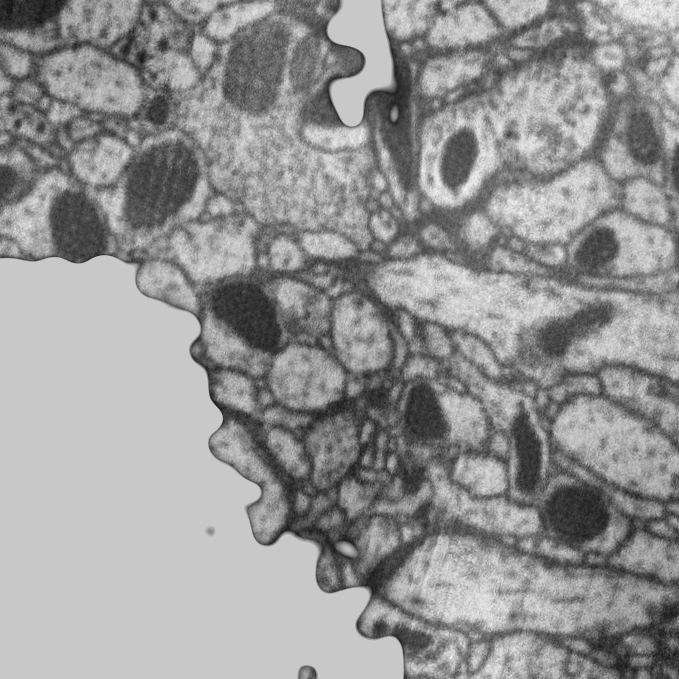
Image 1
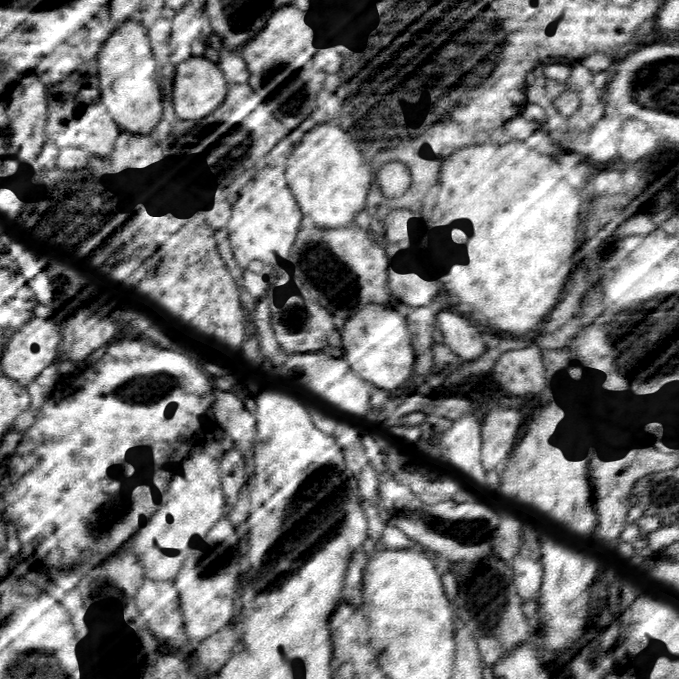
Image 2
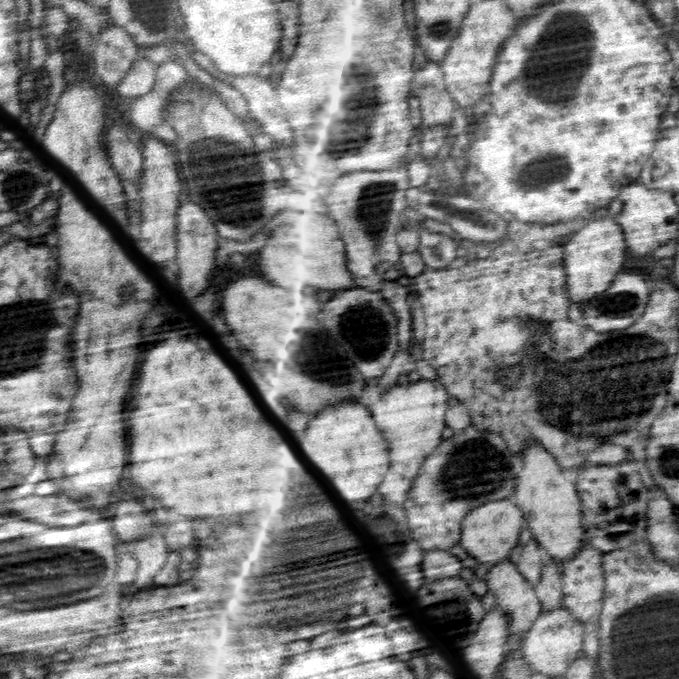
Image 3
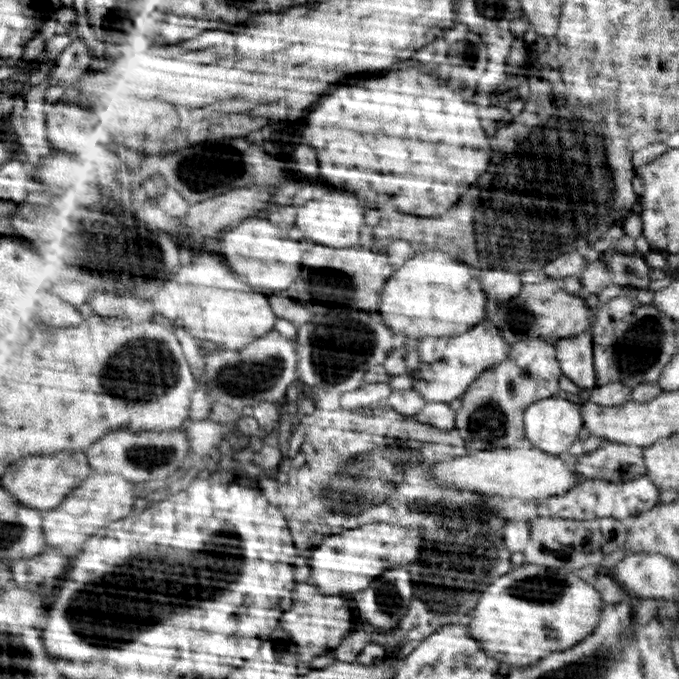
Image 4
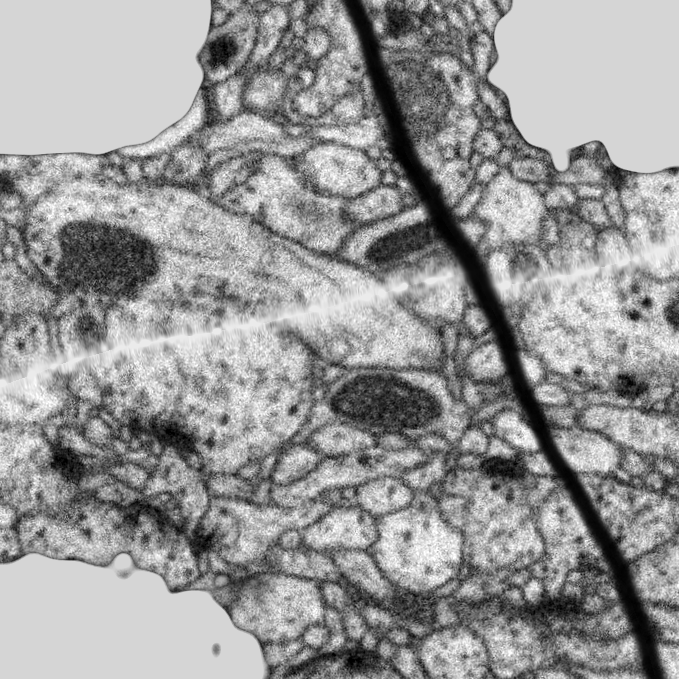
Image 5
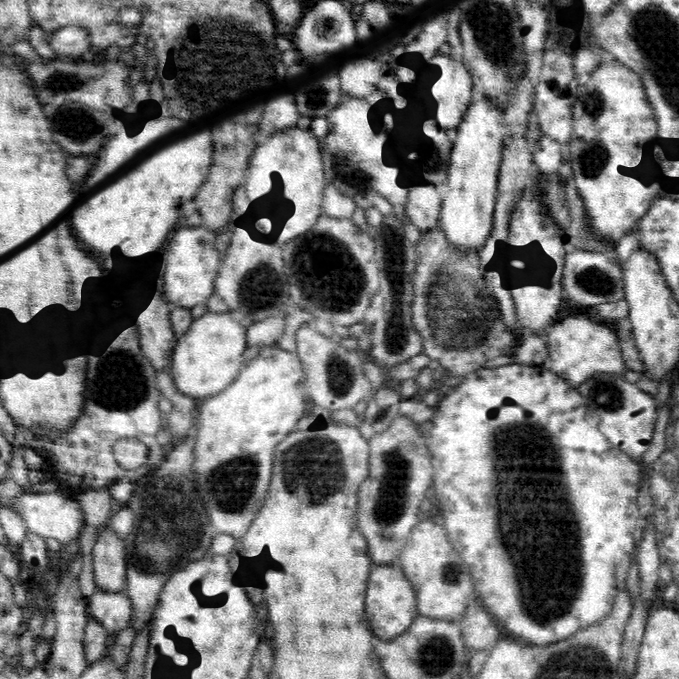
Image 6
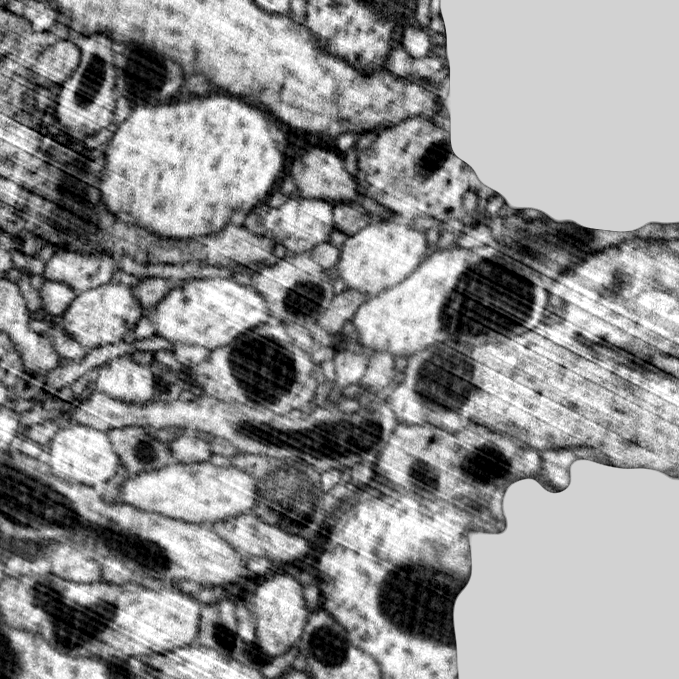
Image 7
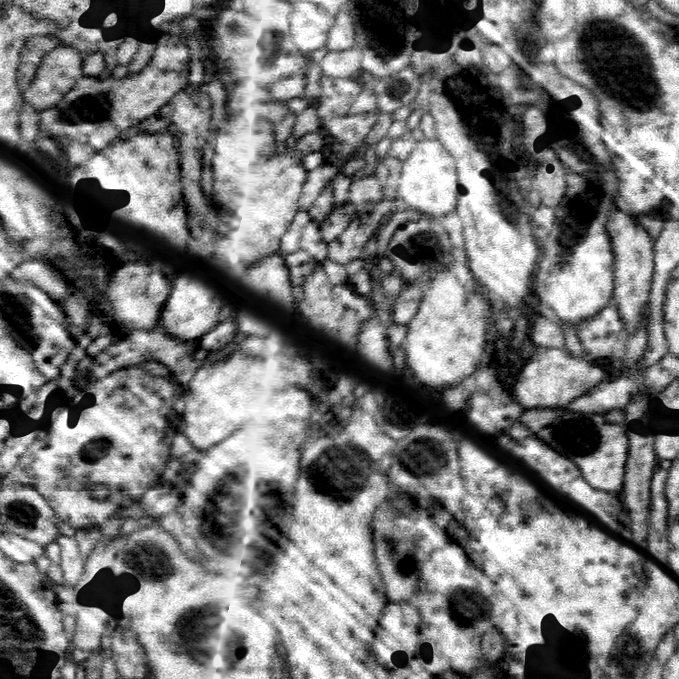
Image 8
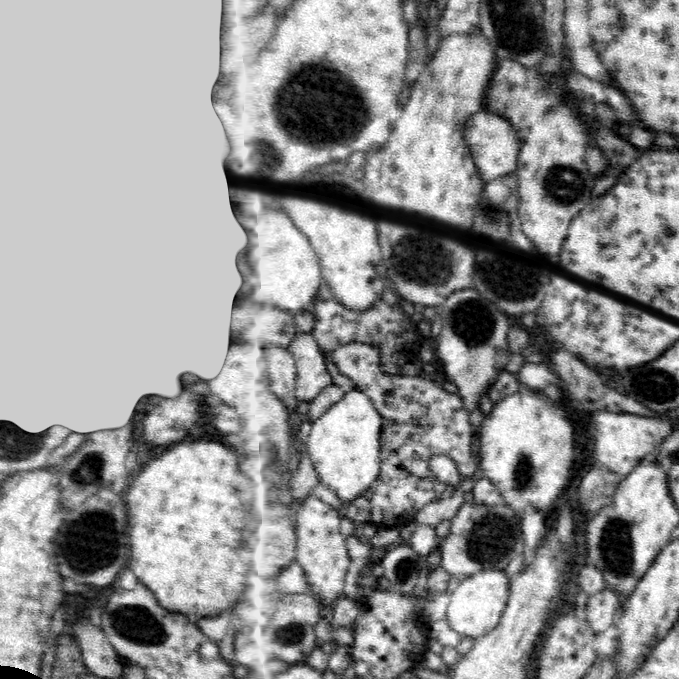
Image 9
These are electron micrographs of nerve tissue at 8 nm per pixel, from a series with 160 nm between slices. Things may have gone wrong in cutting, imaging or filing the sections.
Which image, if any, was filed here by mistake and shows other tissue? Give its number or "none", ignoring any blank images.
5

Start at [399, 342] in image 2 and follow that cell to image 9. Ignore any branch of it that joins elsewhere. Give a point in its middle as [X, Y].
[288, 272]

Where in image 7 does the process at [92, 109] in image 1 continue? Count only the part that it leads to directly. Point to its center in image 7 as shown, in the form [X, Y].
[198, 492]

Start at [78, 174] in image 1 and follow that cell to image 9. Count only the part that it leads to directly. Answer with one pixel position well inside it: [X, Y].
[476, 603]

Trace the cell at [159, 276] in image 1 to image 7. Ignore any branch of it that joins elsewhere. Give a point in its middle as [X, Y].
[205, 313]

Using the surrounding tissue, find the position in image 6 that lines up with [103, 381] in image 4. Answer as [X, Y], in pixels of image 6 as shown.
[314, 525]

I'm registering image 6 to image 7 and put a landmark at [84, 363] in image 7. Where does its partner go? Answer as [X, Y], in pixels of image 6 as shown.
[353, 77]

